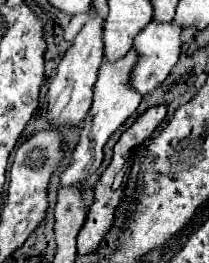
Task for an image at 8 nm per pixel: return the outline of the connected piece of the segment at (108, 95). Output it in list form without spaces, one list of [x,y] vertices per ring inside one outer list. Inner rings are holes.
[[[128,51],[128,55],[124,59],[120,59],[120,63],[102,63],[100,65],[98,81],[94,85],[94,103],[92,103],[88,117],[84,119],[84,127],[80,131],[80,141],[72,151],[70,165],[60,175],[60,187],[82,185],[102,165],[102,159],[104,159],[102,149],[104,149],[106,141],[138,109],[142,95],[136,95],[136,91],[132,91],[128,87],[128,69],[132,69],[132,63],[136,63],[136,53]]]

